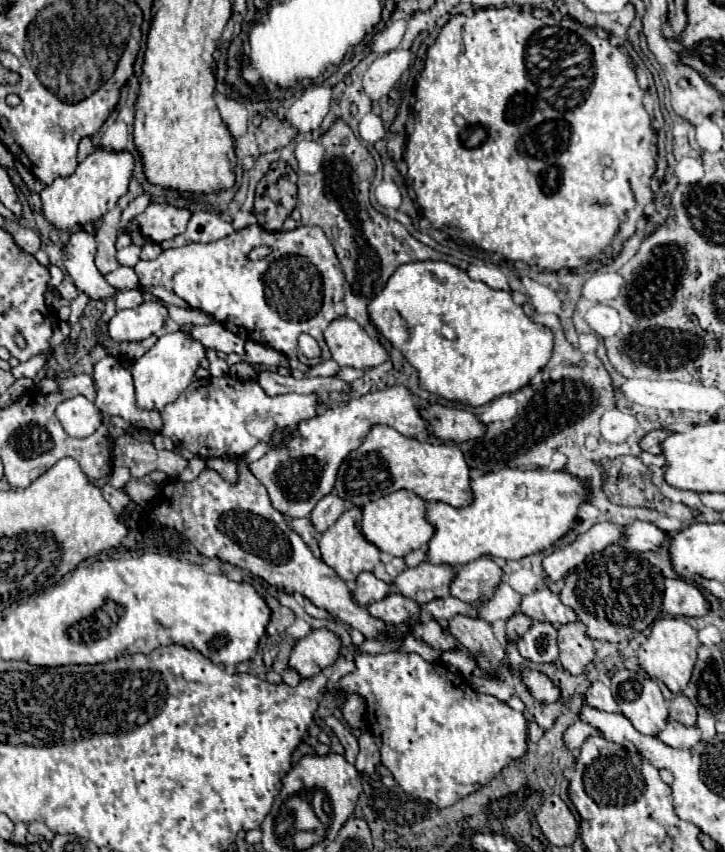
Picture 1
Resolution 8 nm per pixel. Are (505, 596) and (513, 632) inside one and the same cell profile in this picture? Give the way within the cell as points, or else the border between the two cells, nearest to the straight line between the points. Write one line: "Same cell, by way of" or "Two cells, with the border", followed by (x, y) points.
Two cells, with the border (507, 621), (517, 611), (519, 611)

